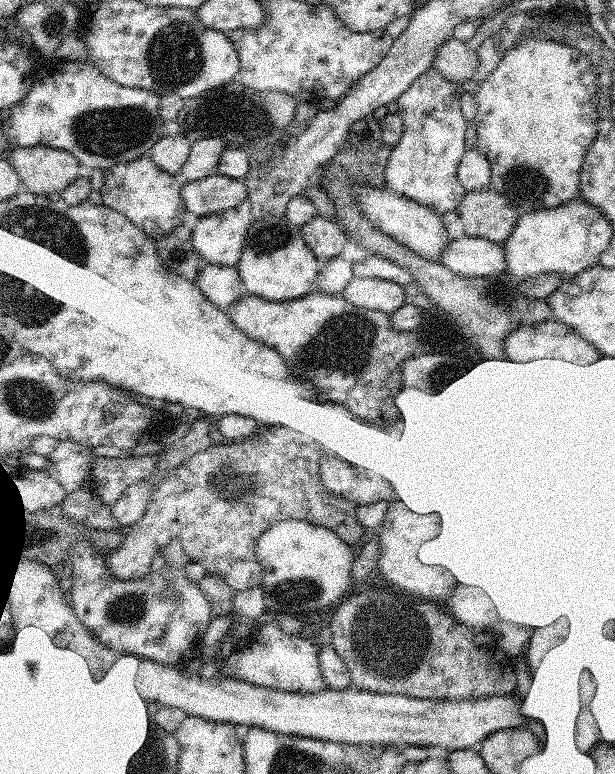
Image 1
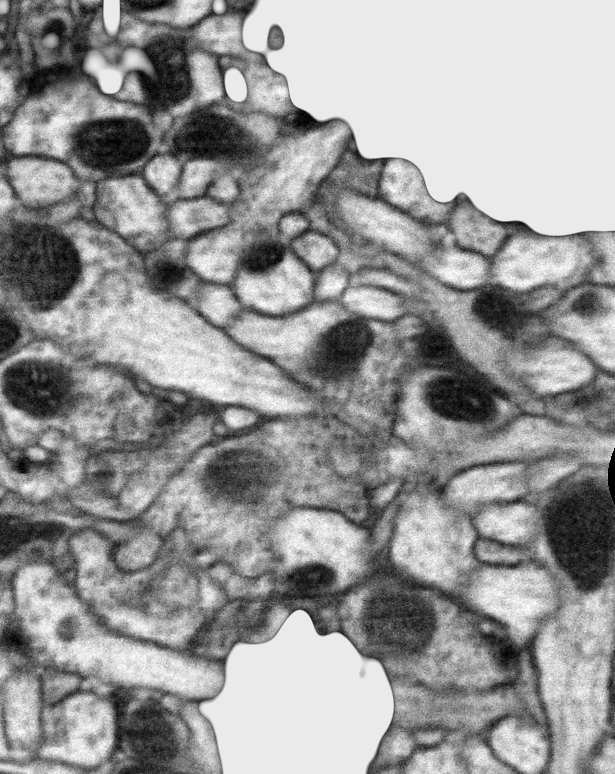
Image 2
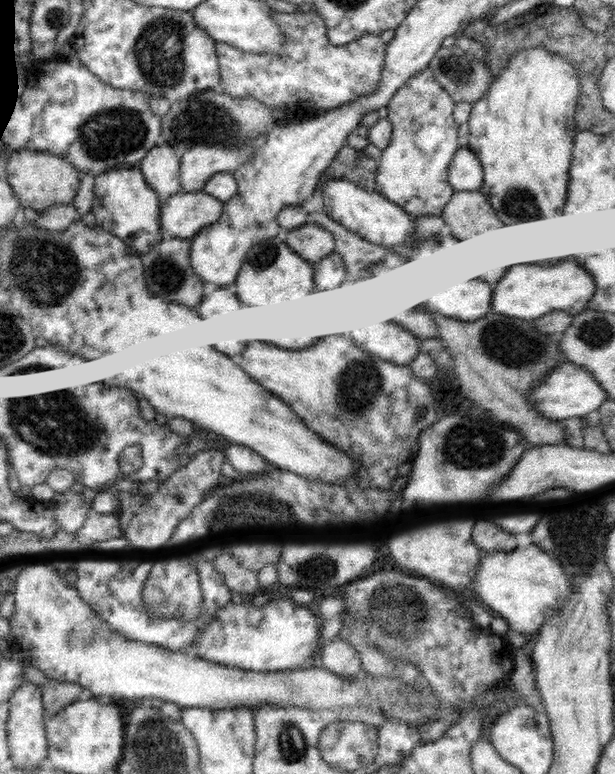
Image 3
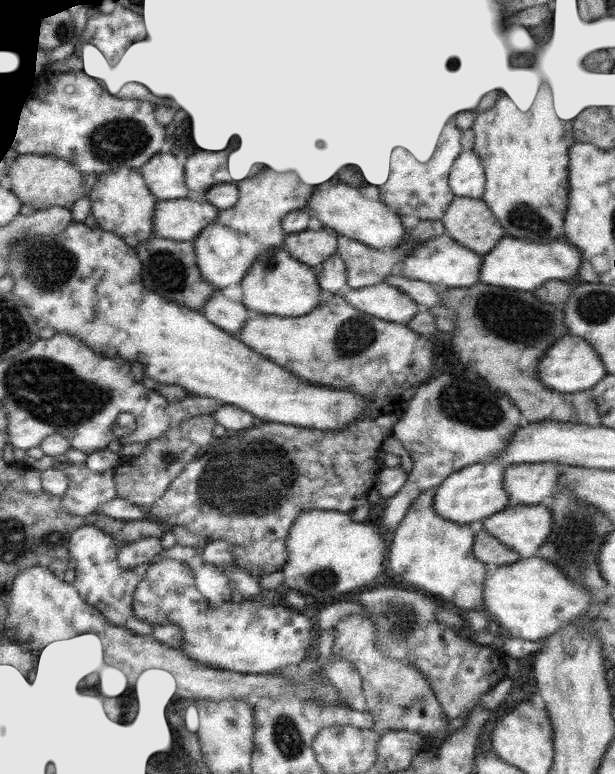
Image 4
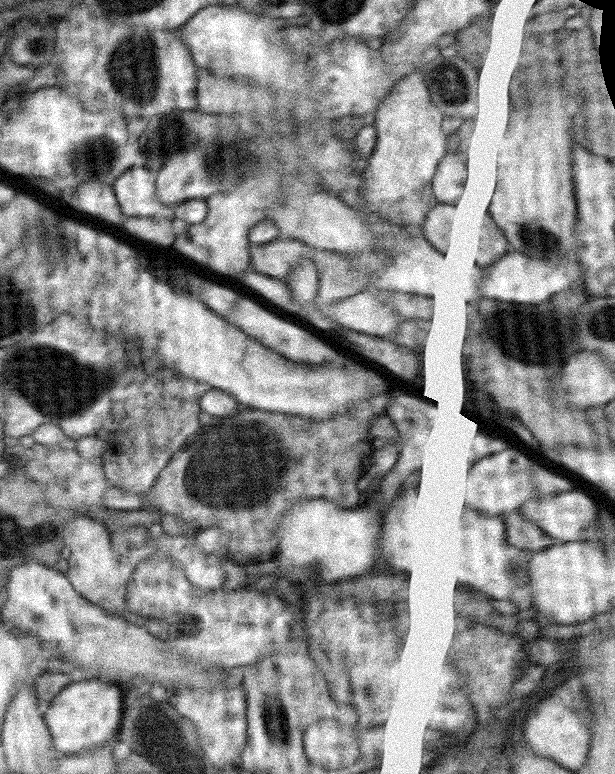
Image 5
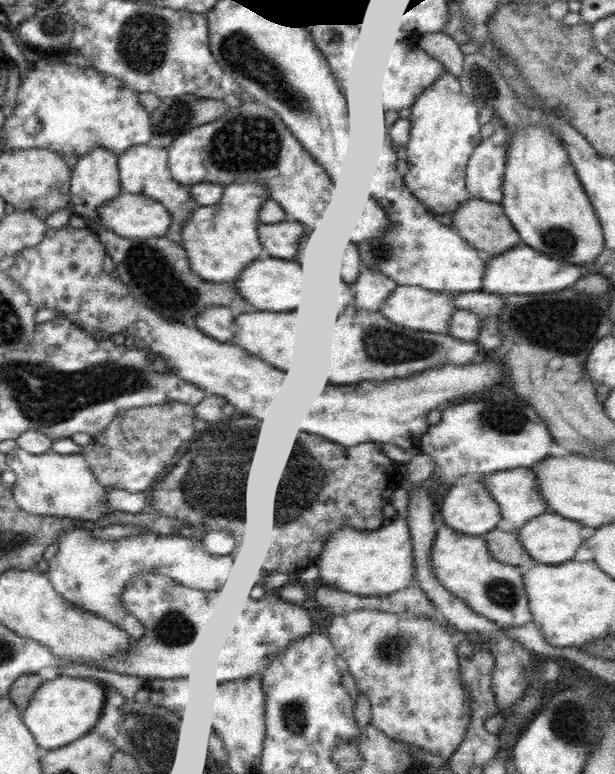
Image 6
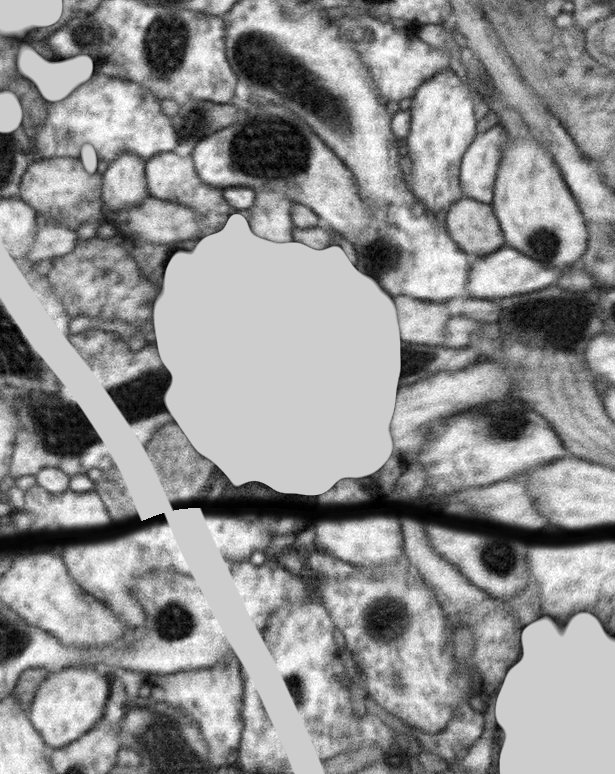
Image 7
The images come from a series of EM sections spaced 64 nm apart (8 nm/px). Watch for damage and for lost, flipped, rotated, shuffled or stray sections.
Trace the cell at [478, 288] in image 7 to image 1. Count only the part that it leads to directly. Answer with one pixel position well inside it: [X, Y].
[567, 240]

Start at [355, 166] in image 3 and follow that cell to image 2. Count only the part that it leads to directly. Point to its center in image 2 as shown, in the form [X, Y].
[357, 172]

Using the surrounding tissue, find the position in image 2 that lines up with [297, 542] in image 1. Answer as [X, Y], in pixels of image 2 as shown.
[304, 528]

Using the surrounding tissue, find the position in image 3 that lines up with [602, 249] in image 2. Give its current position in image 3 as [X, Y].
[608, 277]

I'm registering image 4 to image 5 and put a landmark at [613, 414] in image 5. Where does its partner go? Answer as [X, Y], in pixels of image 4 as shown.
[601, 396]

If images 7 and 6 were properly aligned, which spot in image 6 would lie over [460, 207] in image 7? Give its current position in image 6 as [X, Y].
[467, 207]

